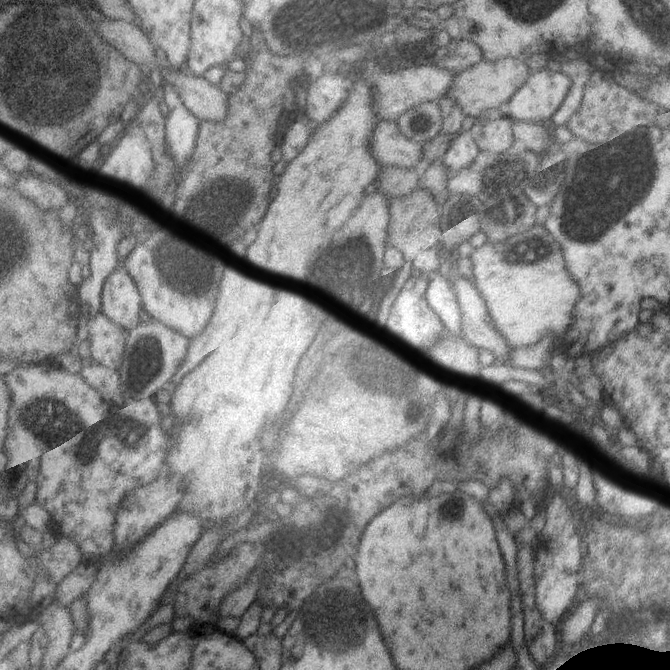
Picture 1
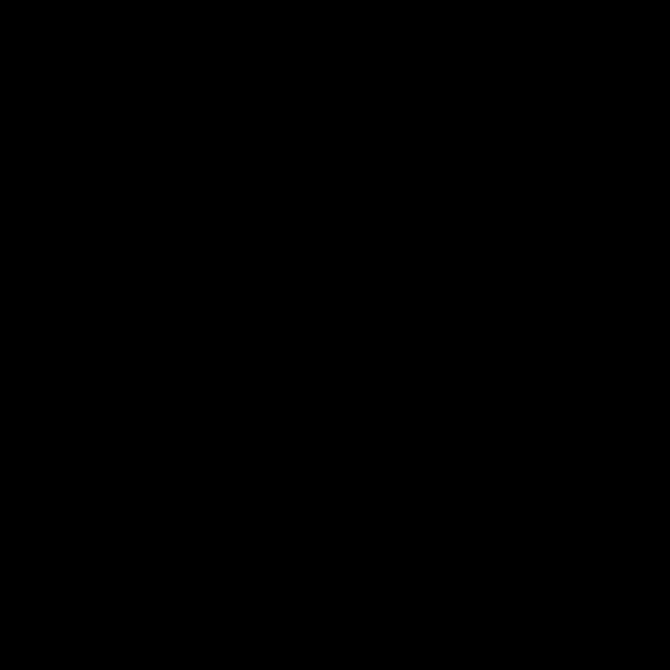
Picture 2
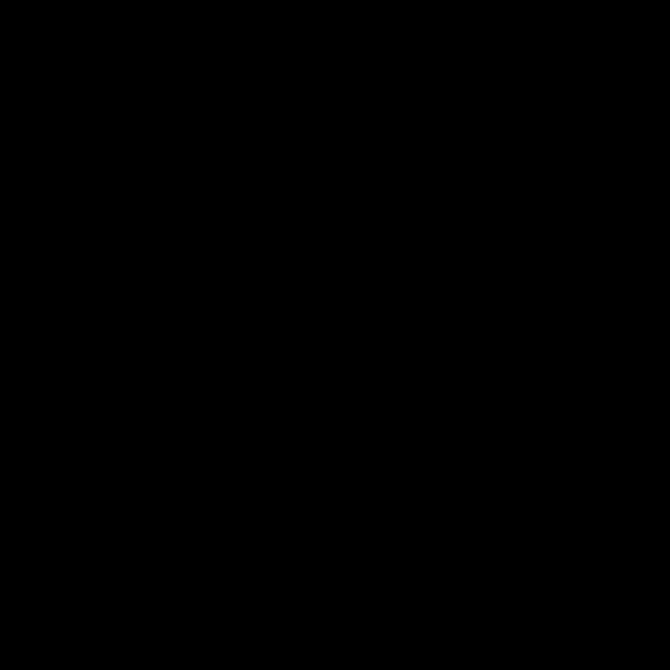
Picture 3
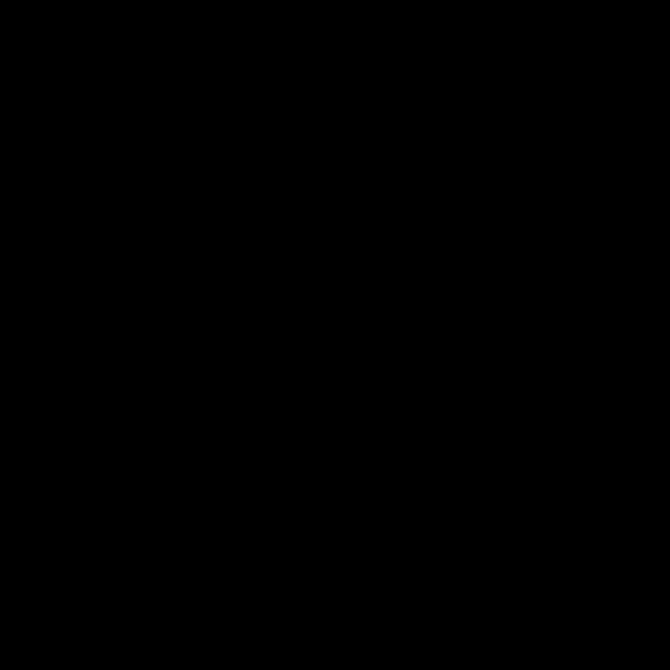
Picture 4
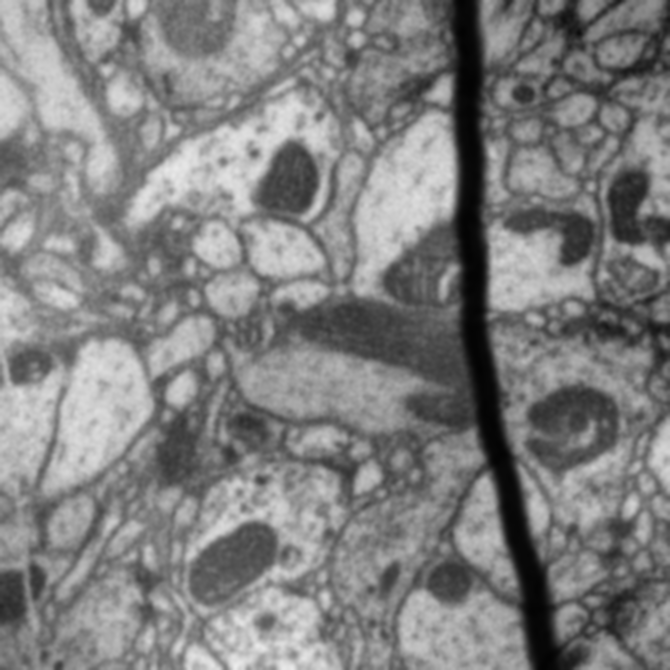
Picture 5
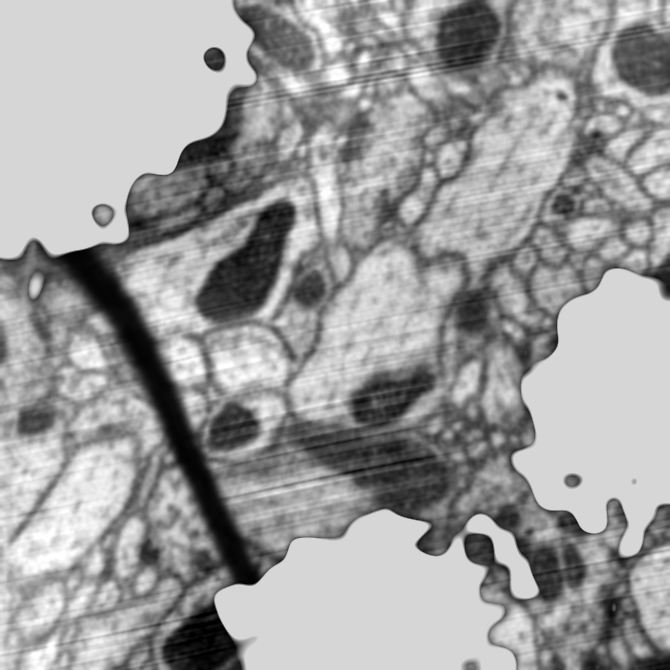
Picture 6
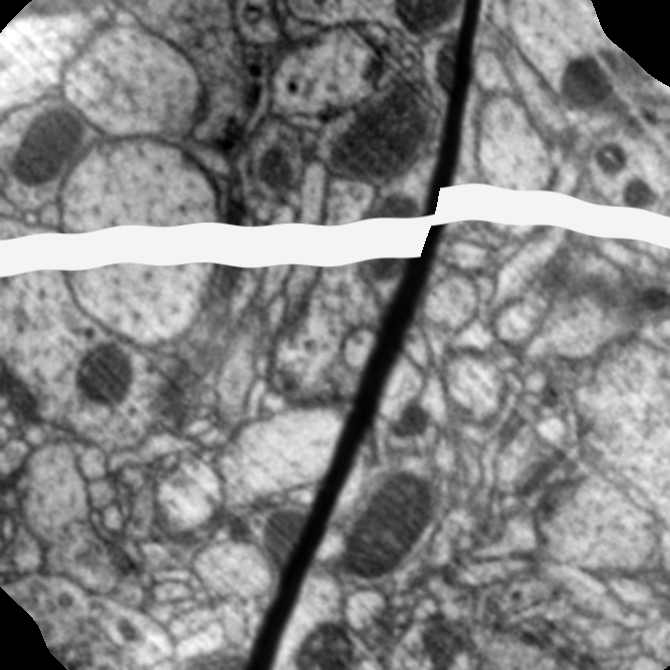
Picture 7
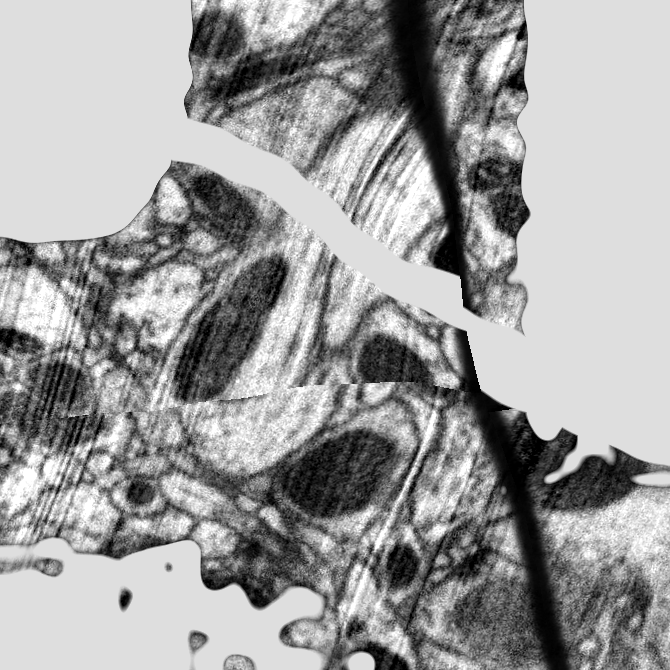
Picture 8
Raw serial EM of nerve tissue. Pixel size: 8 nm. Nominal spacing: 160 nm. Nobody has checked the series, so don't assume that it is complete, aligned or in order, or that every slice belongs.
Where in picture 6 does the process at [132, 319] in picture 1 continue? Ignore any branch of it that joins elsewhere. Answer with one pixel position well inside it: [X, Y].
[180, 361]

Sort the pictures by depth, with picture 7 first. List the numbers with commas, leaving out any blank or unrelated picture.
7, 5, 6, 1, 8

